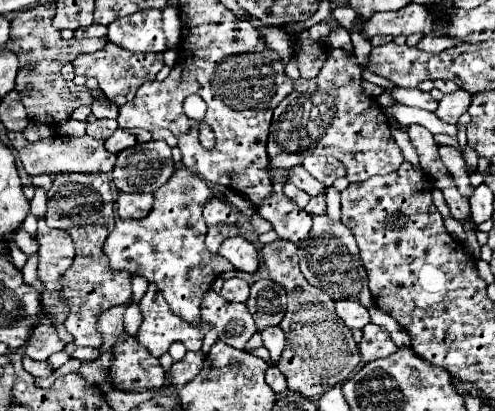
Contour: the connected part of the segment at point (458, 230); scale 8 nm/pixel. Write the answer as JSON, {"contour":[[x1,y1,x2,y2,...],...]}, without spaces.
{"contour":[[445,217,443,221,445,221,445,229,449,231,449,235,451,235,453,239,457,239,459,243,463,243,463,241,467,239,467,235,465,235,465,229,463,229,463,225,461,225,459,221,455,221,453,217]]}

